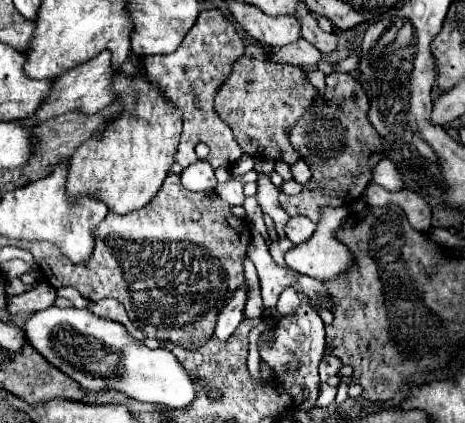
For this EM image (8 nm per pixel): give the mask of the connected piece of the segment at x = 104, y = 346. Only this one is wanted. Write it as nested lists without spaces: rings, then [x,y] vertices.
[[[43,309],[25,321],[23,333],[35,351],[87,391],[115,389],[131,399],[163,403],[167,407],[185,407],[195,399],[195,385],[171,351],[145,347],[121,323],[97,317],[89,309]]]

